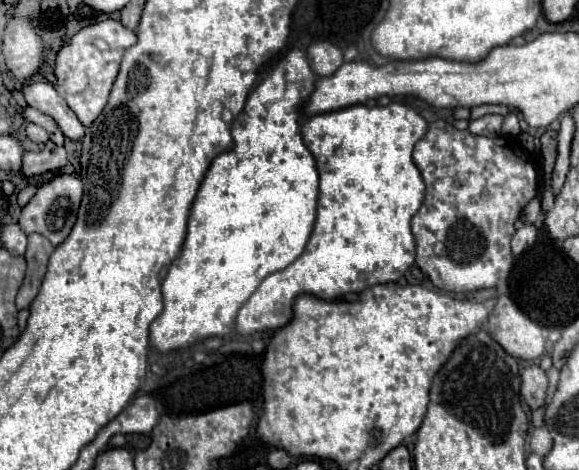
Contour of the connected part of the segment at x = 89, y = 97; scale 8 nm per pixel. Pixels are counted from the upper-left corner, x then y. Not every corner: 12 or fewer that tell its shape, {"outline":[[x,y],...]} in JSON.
{"outline":[[78,30],[54,58],[56,90],[84,126],[104,110],[136,32]]}

